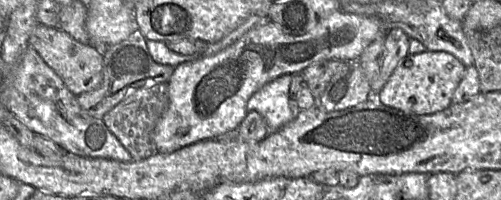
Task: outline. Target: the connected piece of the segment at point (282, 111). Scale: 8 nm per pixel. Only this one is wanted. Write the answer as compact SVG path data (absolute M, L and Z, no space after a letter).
M292 76L277 77L255 92L247 102L247 112L260 113L266 121L269 134L291 122L301 111L295 102L290 101Z

